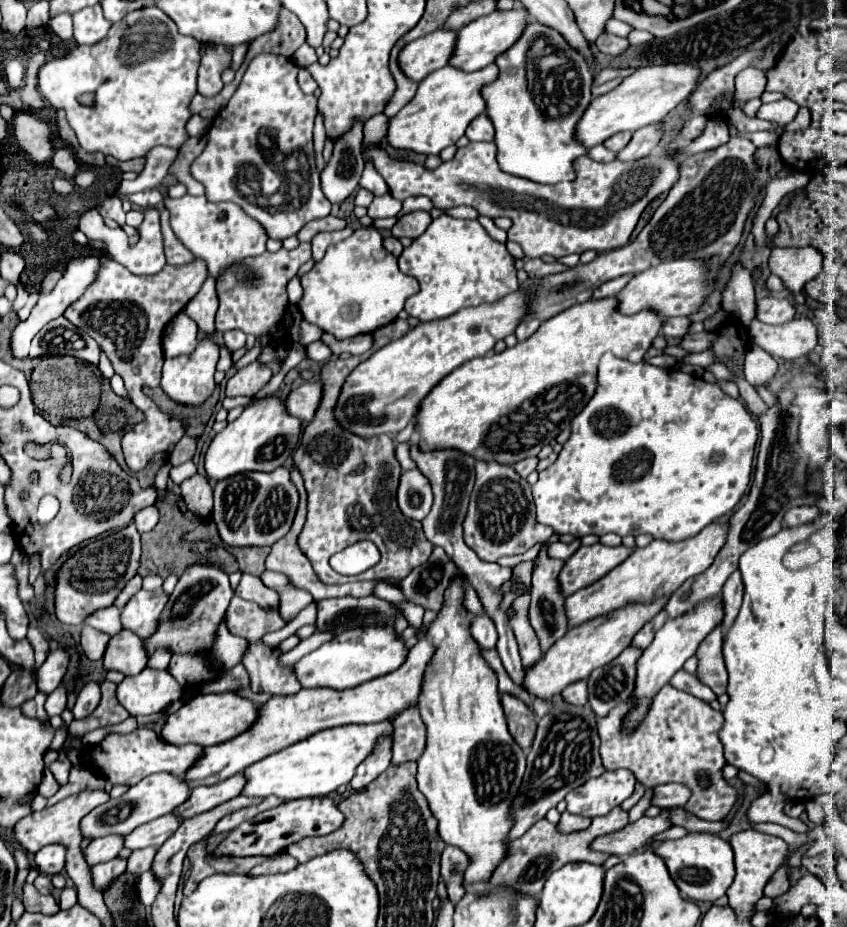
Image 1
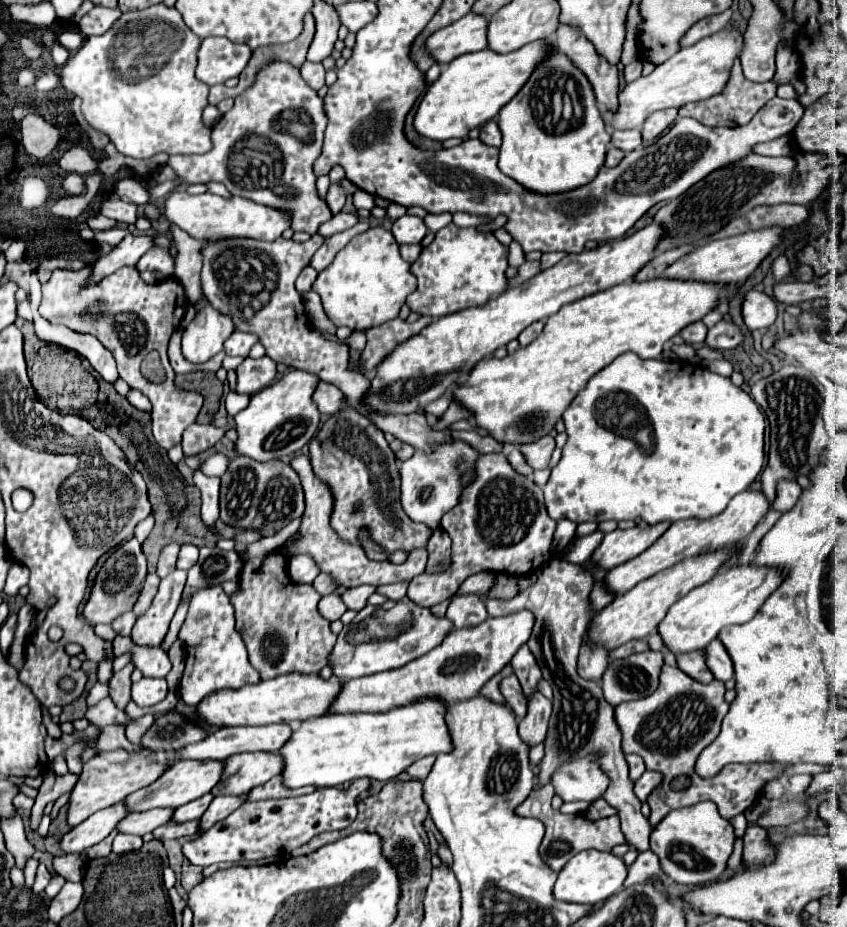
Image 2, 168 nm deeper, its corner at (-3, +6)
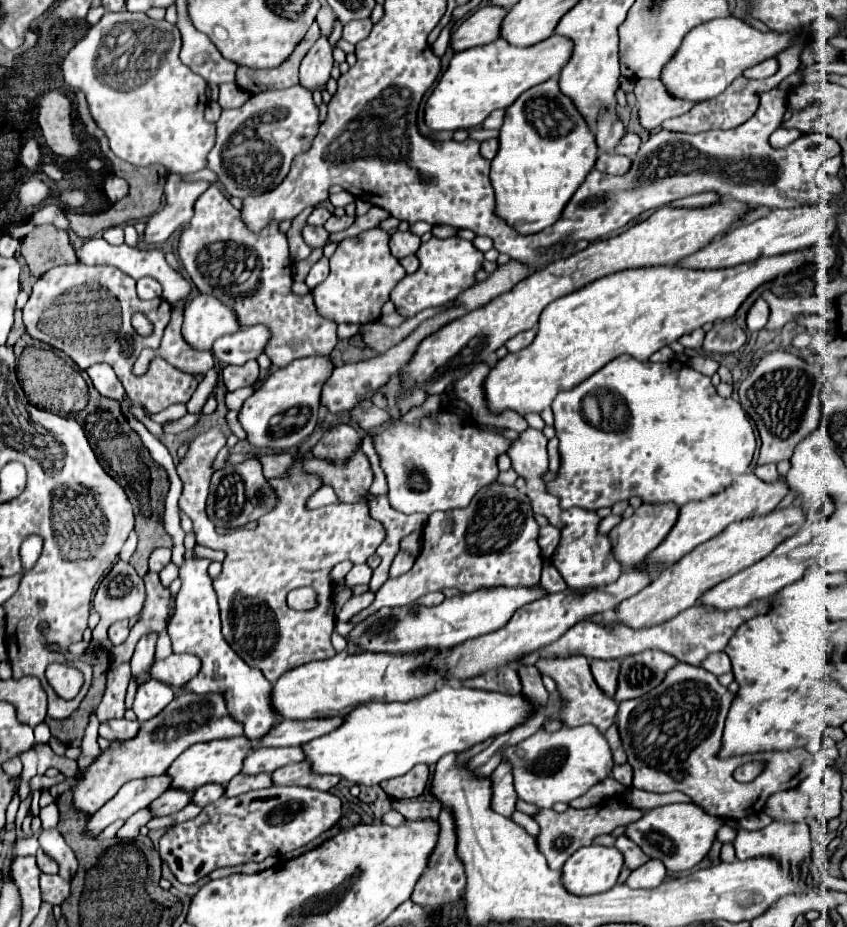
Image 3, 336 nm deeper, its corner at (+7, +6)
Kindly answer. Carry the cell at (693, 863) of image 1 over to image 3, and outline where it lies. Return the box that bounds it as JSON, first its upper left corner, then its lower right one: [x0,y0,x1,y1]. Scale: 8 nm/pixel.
[625,803,723,873]

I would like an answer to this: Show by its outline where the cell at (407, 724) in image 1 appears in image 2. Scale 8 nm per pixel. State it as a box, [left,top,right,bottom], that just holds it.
[405,755,435,779]

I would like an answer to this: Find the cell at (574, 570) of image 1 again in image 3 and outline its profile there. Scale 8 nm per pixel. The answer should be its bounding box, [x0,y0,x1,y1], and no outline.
[609,503,679,565]

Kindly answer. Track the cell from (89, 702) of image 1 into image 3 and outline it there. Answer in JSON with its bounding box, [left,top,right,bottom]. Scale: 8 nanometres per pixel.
[99,719,141,741]

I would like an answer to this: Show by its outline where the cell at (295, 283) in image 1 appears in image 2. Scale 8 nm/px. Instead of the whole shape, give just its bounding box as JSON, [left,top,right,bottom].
[301,291,335,335]

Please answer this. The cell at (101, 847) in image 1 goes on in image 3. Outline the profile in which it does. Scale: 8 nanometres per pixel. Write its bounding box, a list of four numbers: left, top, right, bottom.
[151,789,193,817]

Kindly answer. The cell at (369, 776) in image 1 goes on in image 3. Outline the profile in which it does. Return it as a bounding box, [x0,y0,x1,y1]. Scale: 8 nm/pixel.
[159,787,341,885]

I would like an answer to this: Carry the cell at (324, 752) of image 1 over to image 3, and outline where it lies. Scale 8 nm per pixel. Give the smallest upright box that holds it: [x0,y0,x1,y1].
[301,683,537,785]

